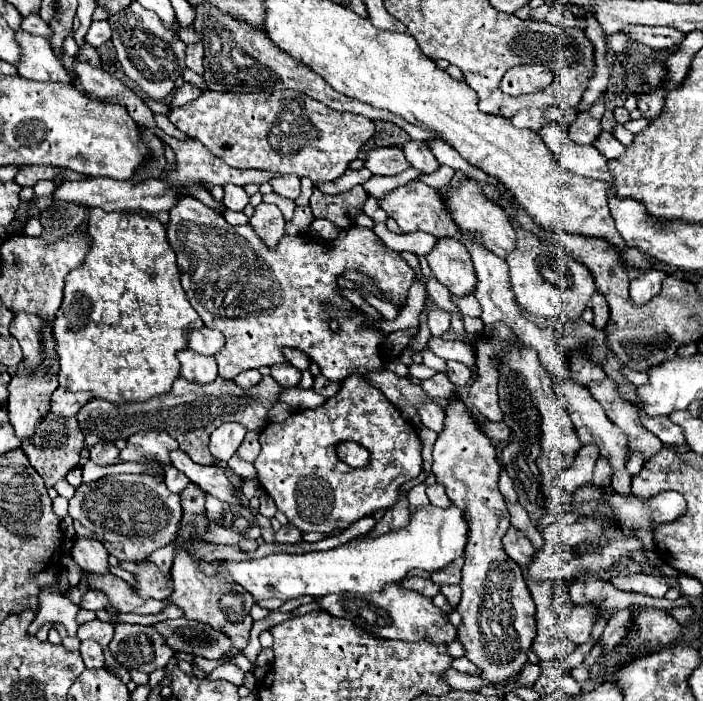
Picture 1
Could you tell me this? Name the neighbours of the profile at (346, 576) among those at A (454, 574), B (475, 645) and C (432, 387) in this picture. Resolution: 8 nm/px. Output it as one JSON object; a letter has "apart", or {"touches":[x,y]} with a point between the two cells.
{"A":{"touches":[447,564]},"B":{"touches":[466,524]},"C":"apart"}

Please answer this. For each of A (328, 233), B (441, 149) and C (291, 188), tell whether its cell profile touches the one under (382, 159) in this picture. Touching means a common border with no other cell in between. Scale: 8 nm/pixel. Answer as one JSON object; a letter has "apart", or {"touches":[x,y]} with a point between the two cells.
{"A":"apart","B":"apart","C":"apart"}

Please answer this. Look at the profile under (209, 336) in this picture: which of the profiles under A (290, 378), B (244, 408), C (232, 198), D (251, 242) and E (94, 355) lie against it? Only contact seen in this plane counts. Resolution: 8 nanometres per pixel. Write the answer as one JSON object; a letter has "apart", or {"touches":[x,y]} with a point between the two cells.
{"A":"apart","B":"apart","C":"apart","D":{"touches":[221,333]},"E":{"touches":[189,334]}}

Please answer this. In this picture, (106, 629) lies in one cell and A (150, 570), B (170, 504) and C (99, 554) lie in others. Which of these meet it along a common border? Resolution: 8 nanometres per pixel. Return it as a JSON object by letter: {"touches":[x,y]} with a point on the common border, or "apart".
{"A":"apart","B":"apart","C":"apart"}

